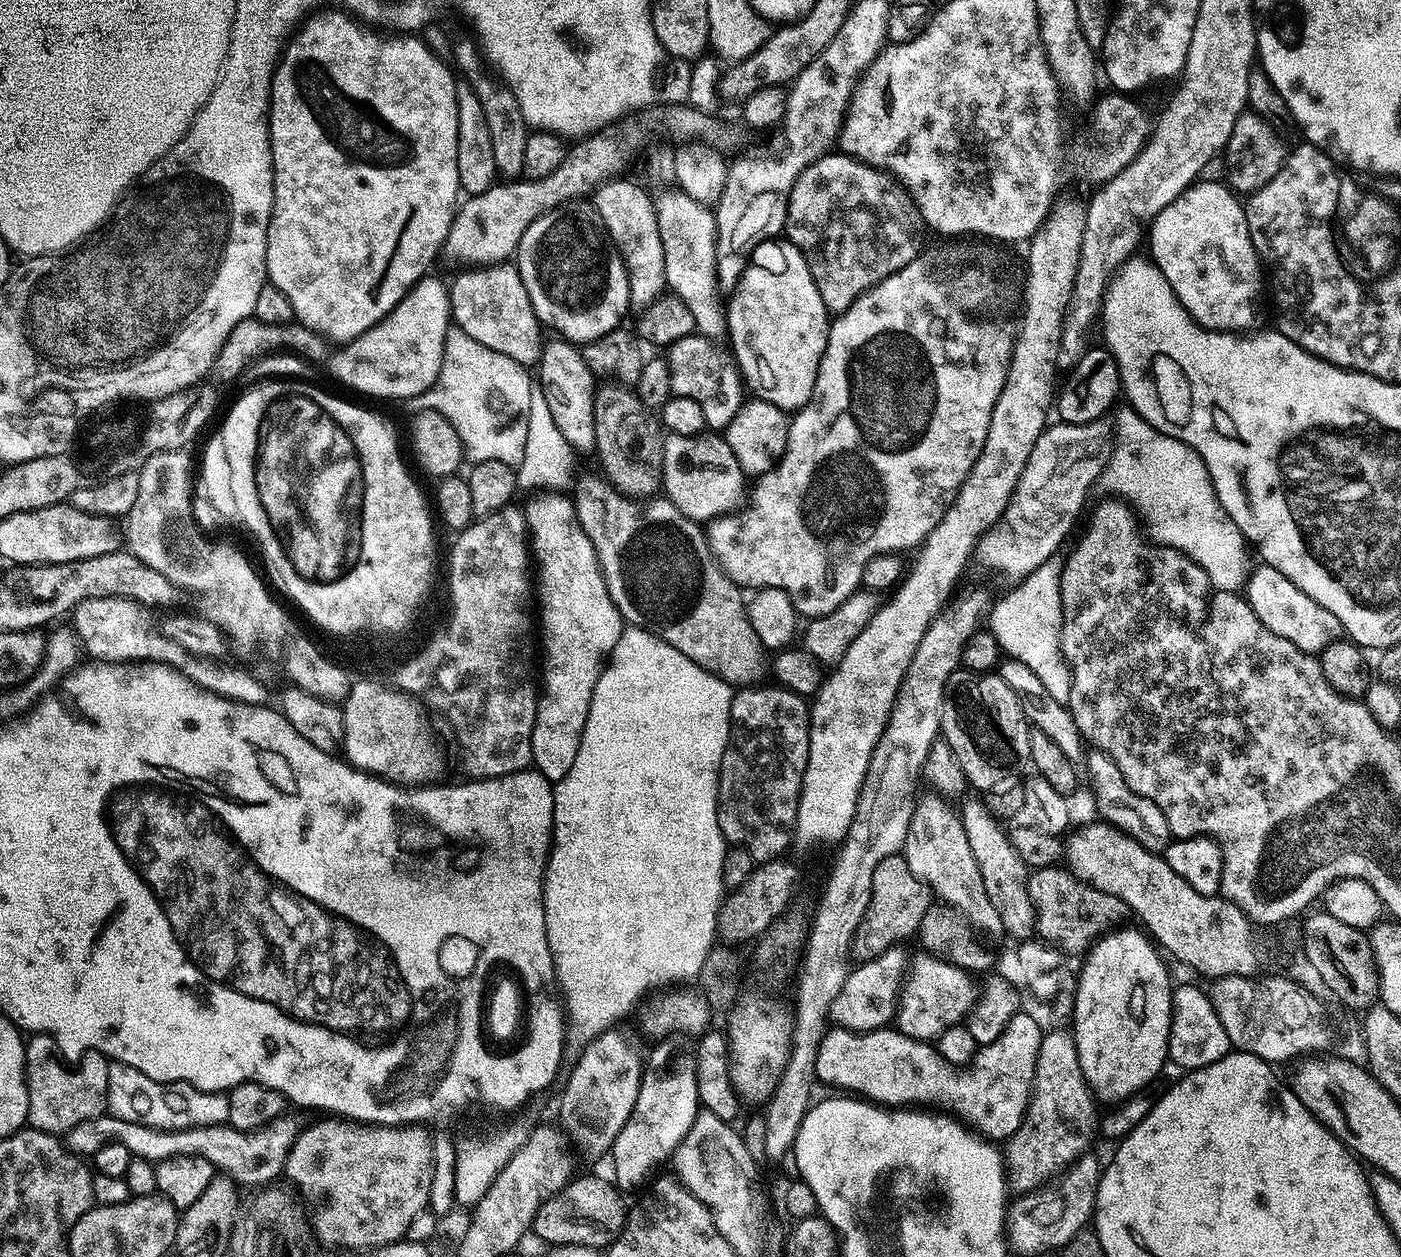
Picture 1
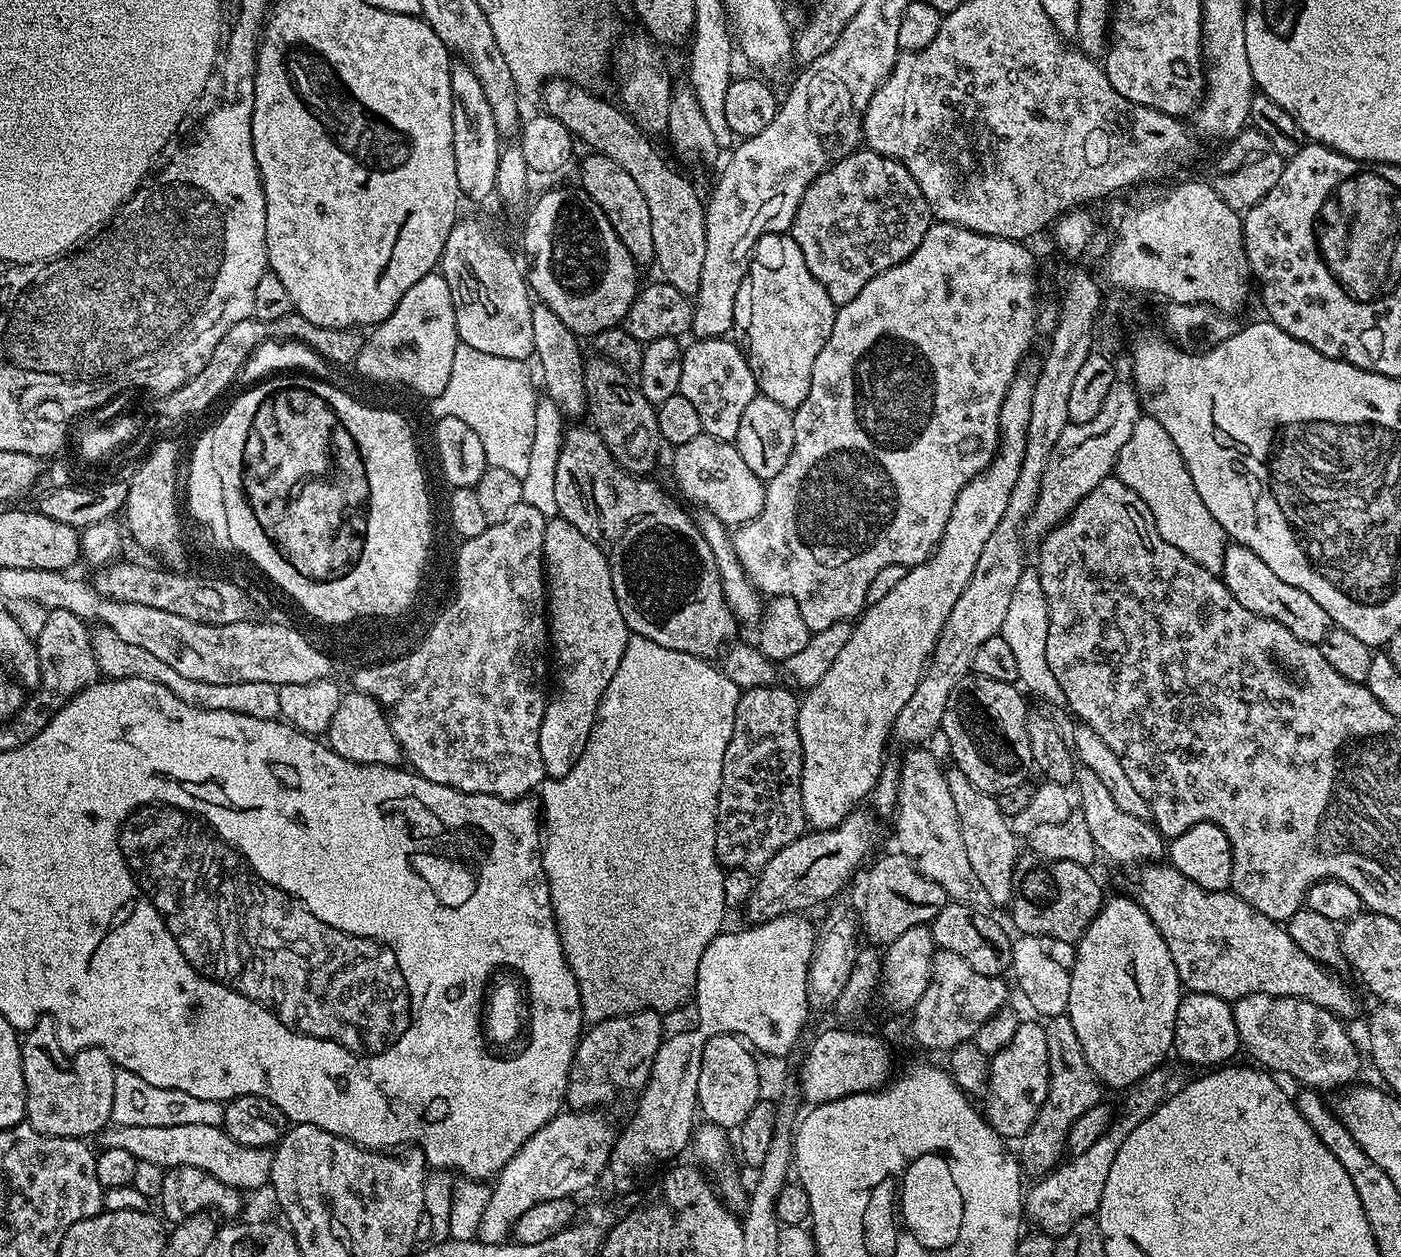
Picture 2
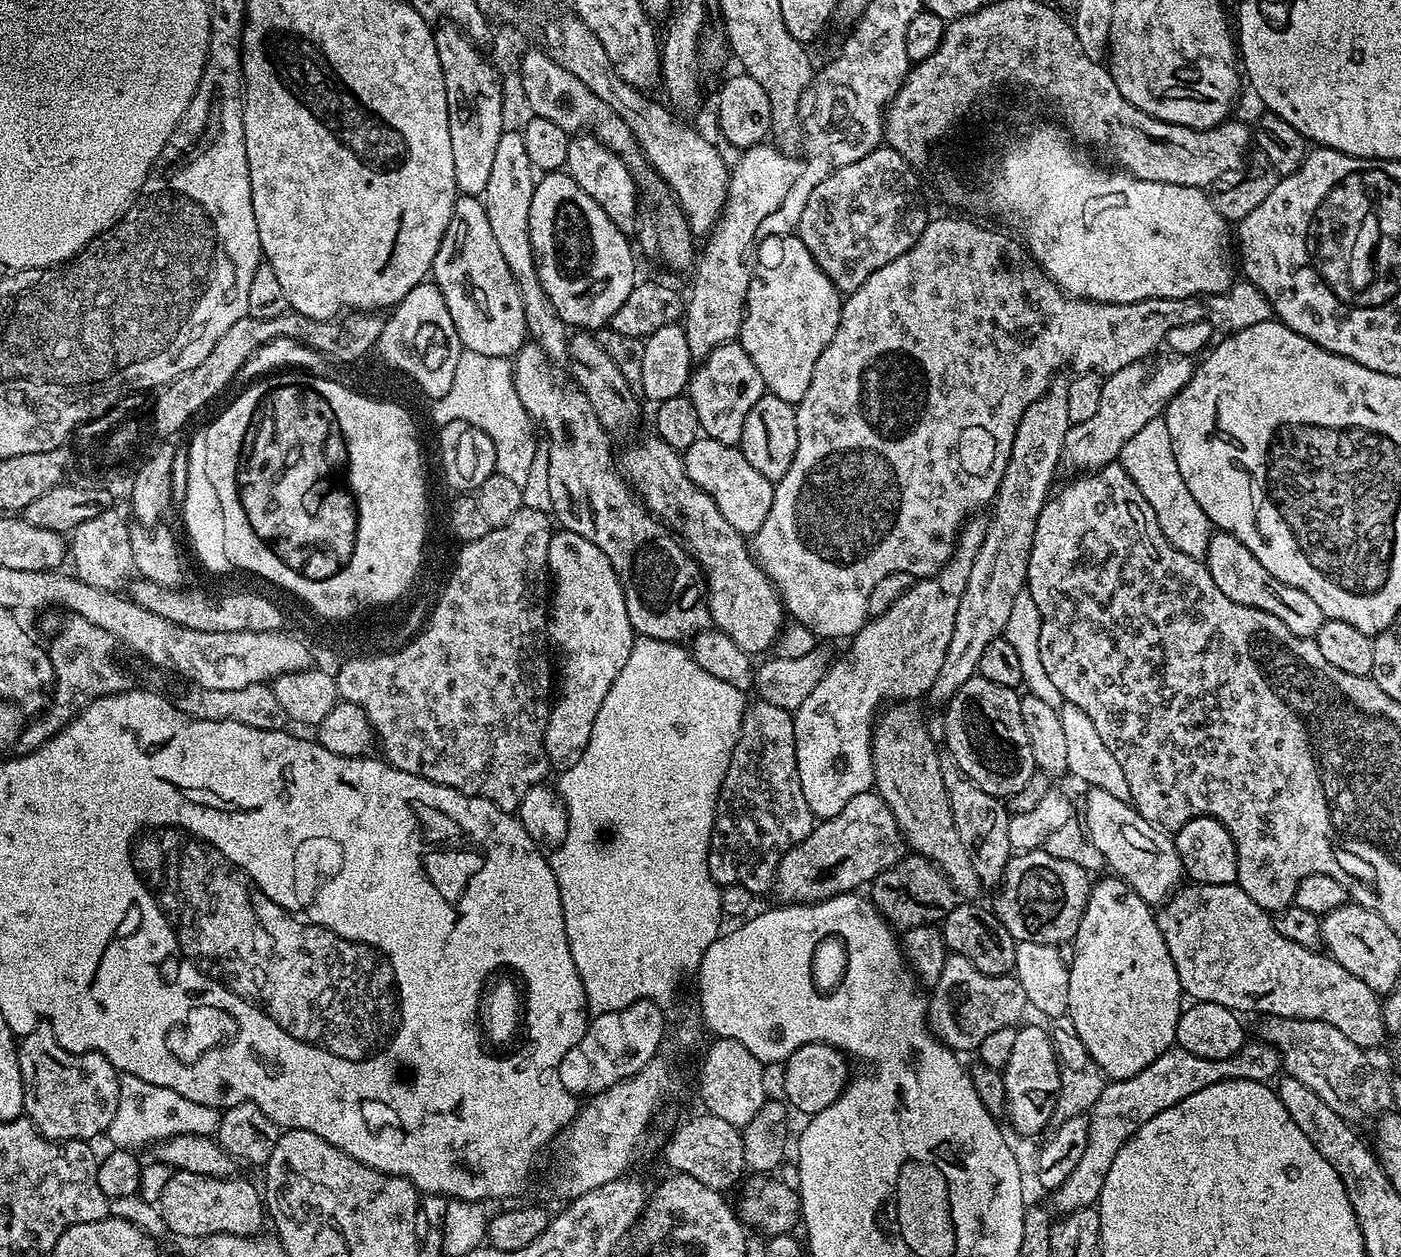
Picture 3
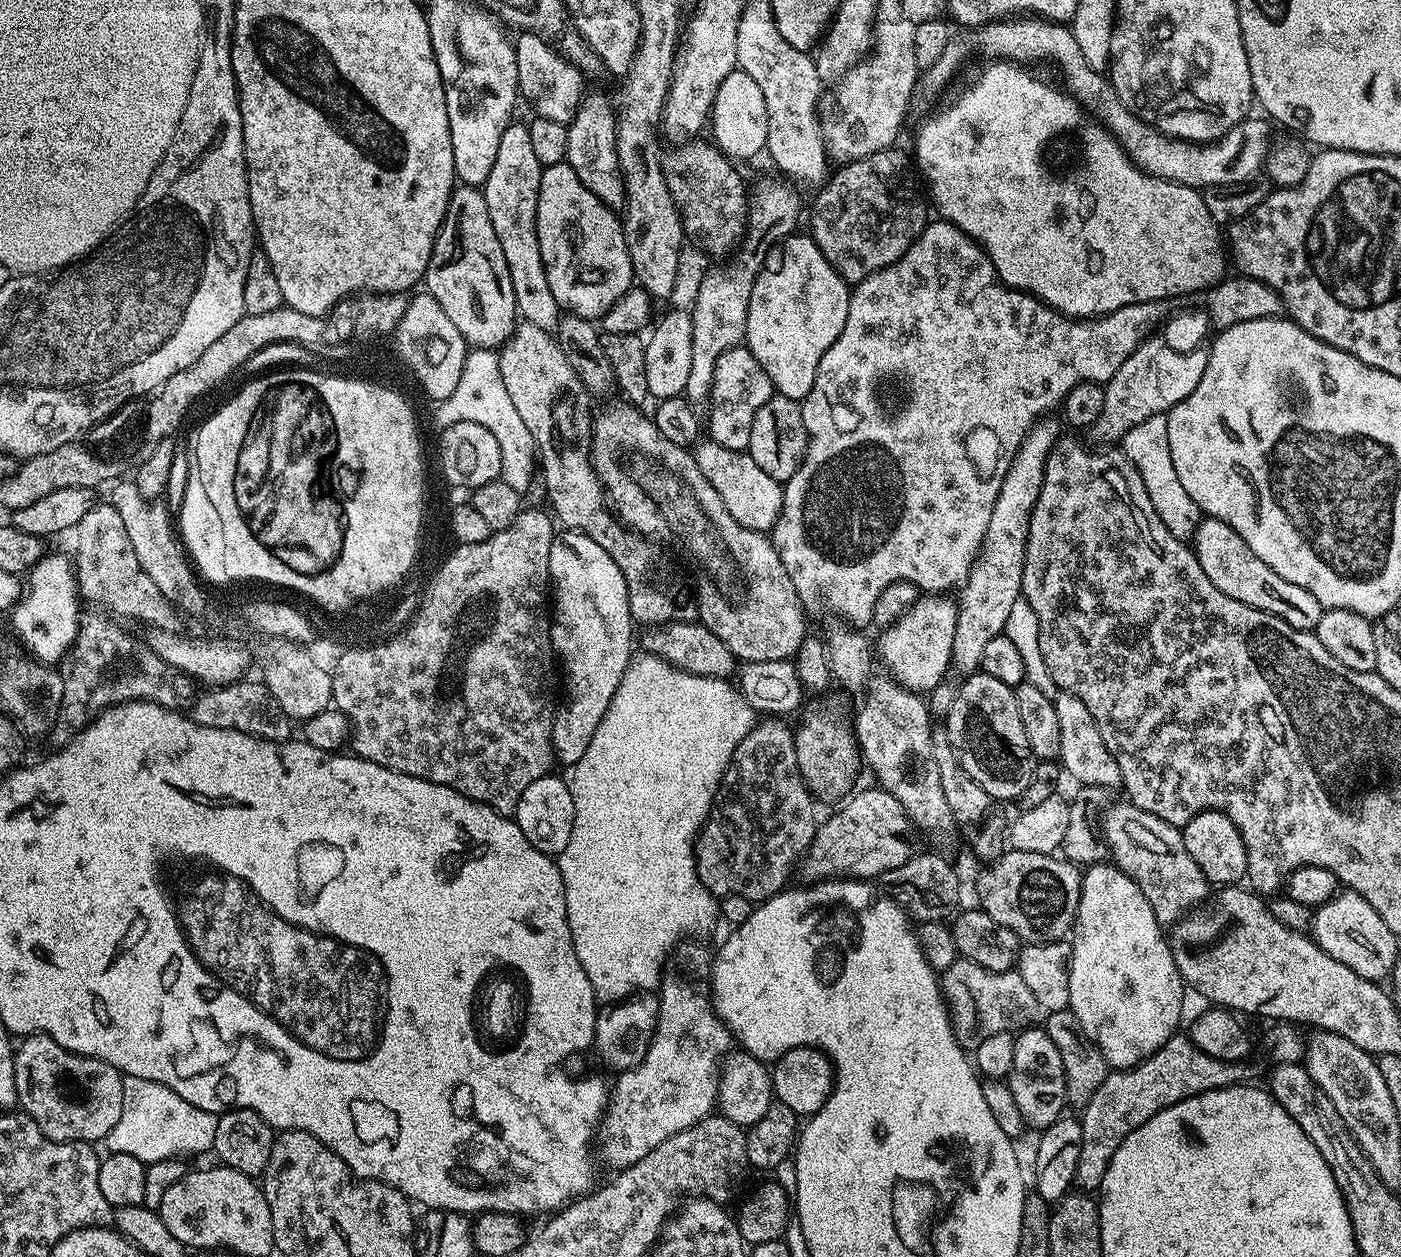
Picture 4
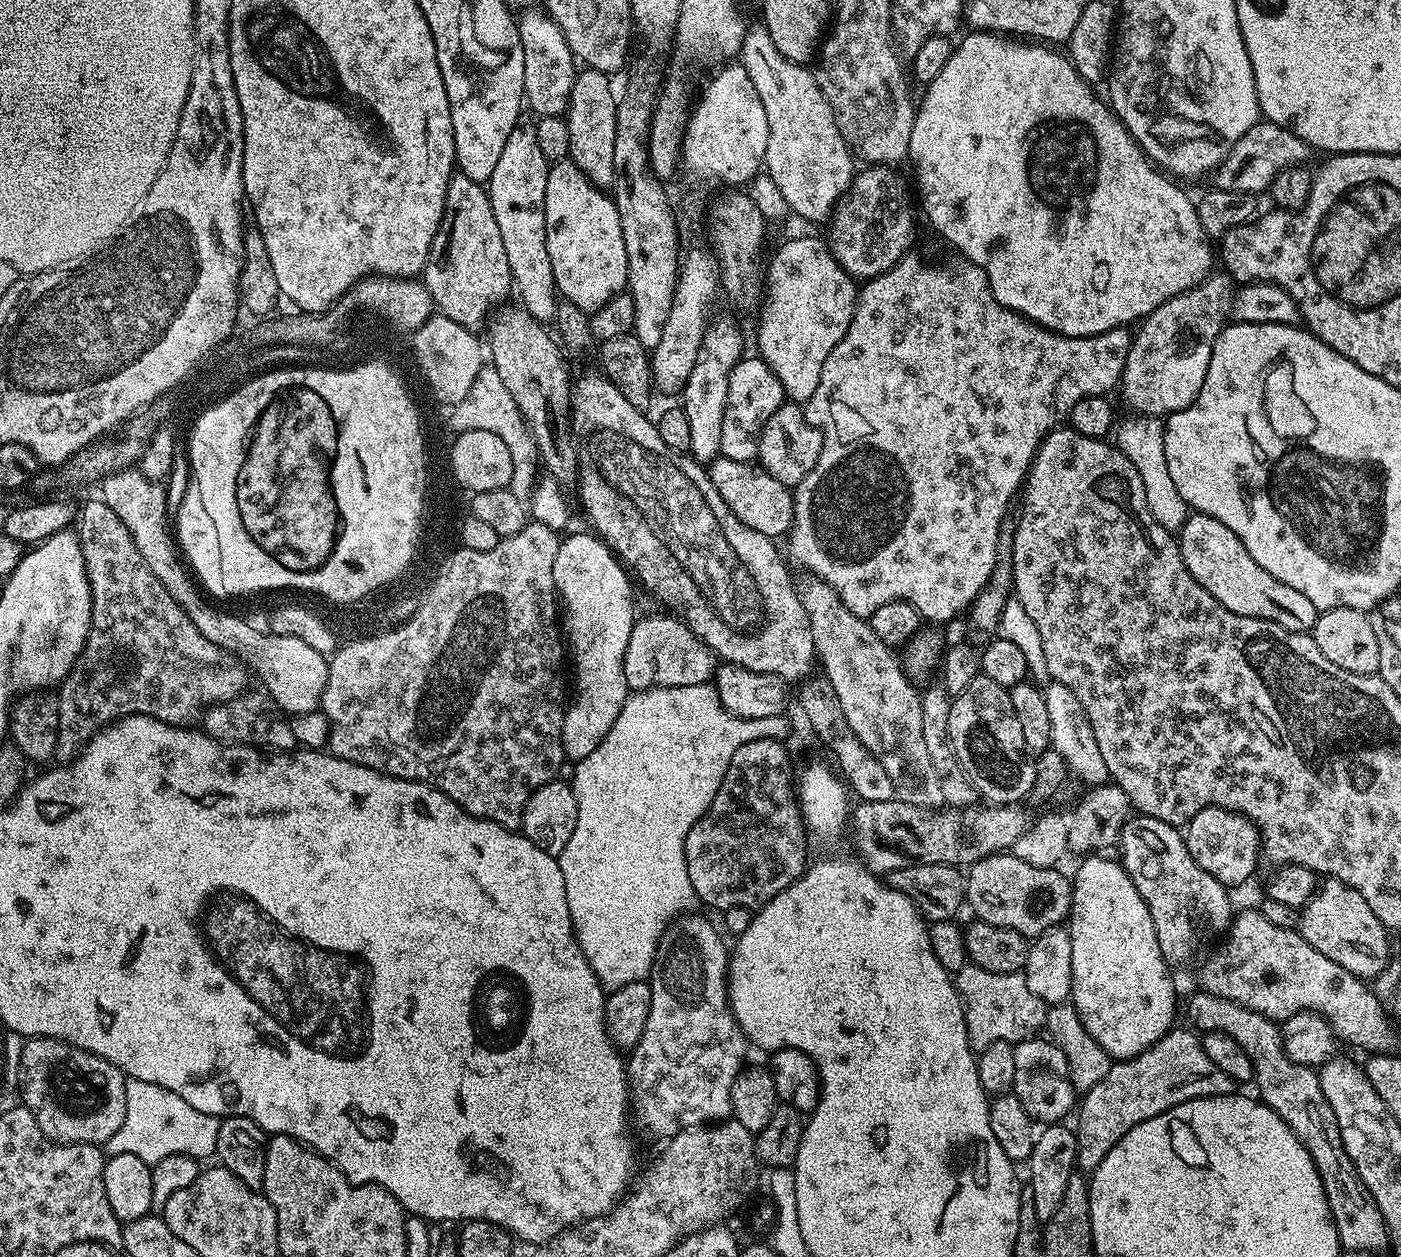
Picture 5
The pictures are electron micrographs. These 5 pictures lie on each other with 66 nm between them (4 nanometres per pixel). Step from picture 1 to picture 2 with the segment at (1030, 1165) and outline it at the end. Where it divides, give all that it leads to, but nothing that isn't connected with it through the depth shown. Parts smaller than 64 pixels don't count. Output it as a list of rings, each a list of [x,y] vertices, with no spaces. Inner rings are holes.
[[[1067,1014],[1051,1017],[1044,1024],[1046,1030],[1046,1054],[1048,1055],[1048,1093],[1046,1094],[1046,1102],[1042,1102],[1042,1110],[1038,1110],[1038,1118],[1034,1118],[1034,1126],[1030,1126],[1030,1130],[1019,1141],[1018,1159],[1021,1169],[1025,1173],[1028,1172],[1032,1178],[1039,1178],[1052,1171],[1061,1163],[1062,1155],[1066,1152],[1068,1135],[1071,1127],[1082,1114],[1090,1110],[1096,1104],[1101,1103],[1100,1088],[1101,1081],[1097,1080],[1096,1075],[1090,1070],[1090,1066],[1086,1062],[1086,1054],[1082,1050],[1082,1042],[1078,1042],[1078,1034],[1074,1034],[1074,1026],[1070,1022]]]

